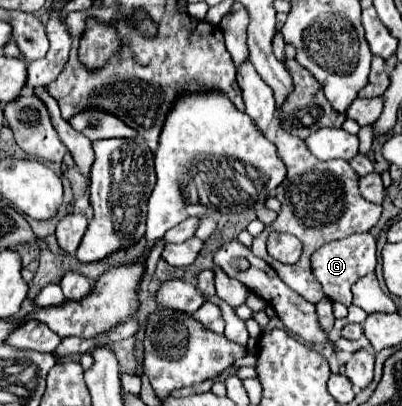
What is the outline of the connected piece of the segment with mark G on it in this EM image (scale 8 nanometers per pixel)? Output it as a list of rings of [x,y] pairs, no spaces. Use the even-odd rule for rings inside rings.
[[[354,233],[346,239],[338,239],[334,243],[322,245],[318,251],[314,251],[314,255],[310,257],[310,263],[312,263],[312,273],[320,281],[326,297],[330,301],[338,301],[350,307],[352,305],[352,293],[350,293],[352,285],[366,273],[374,271],[376,267],[376,241],[370,233]]]

